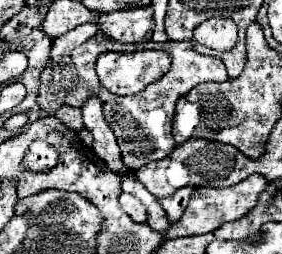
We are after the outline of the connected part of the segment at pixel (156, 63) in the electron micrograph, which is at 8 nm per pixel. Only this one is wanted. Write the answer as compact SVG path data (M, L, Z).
M165 51L103 53L97 61L97 75L105 89L115 95L133 95L169 71Z

